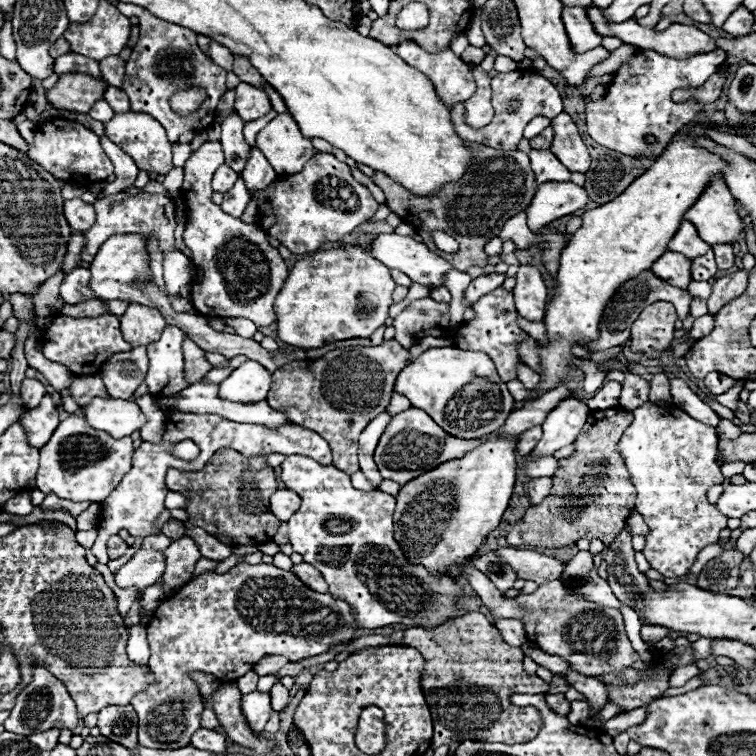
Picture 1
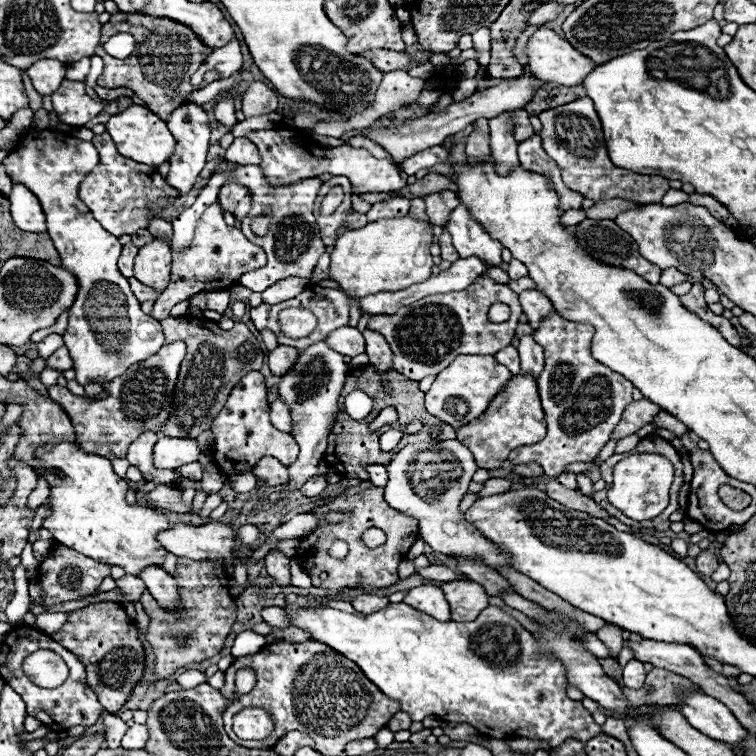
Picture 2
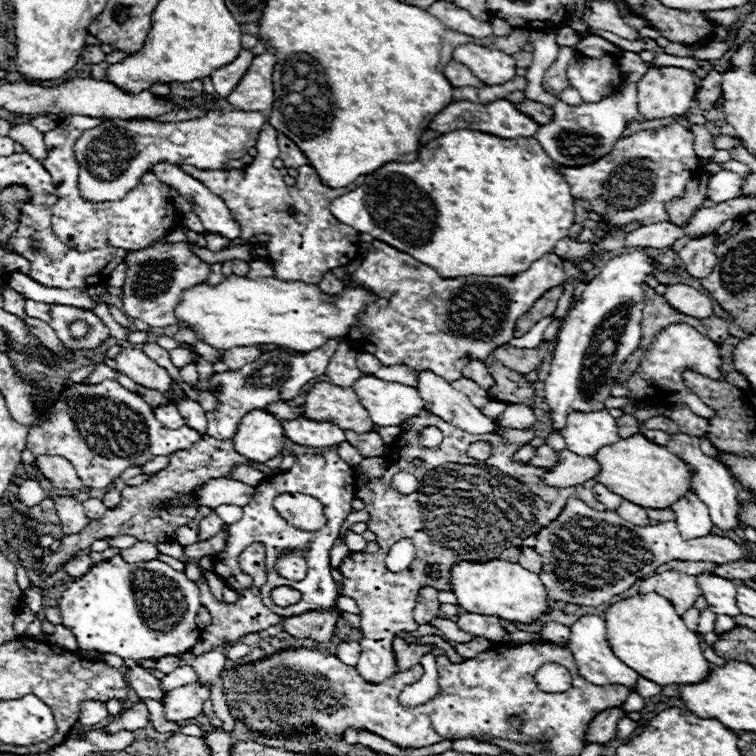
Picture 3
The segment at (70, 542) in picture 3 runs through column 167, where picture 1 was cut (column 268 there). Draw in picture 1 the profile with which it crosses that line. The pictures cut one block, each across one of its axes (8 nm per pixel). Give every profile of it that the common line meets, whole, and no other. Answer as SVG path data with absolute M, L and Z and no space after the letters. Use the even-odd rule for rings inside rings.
M220 448L200 472L168 470L166 486L184 492L190 502L186 512L190 520L186 526L200 526L228 546L272 542L278 532L280 520L270 512L270 496L278 490L274 470L264 458L244 458L234 450Z

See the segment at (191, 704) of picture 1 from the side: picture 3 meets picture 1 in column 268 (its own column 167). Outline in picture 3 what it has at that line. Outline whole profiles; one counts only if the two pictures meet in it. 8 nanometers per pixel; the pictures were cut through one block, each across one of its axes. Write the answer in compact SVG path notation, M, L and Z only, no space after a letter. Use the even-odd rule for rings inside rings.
M114 556L80 576L58 600L62 626L70 628L82 650L100 650L122 658L162 658L190 652L200 638L196 612L200 590L184 572L152 560L128 564Z

